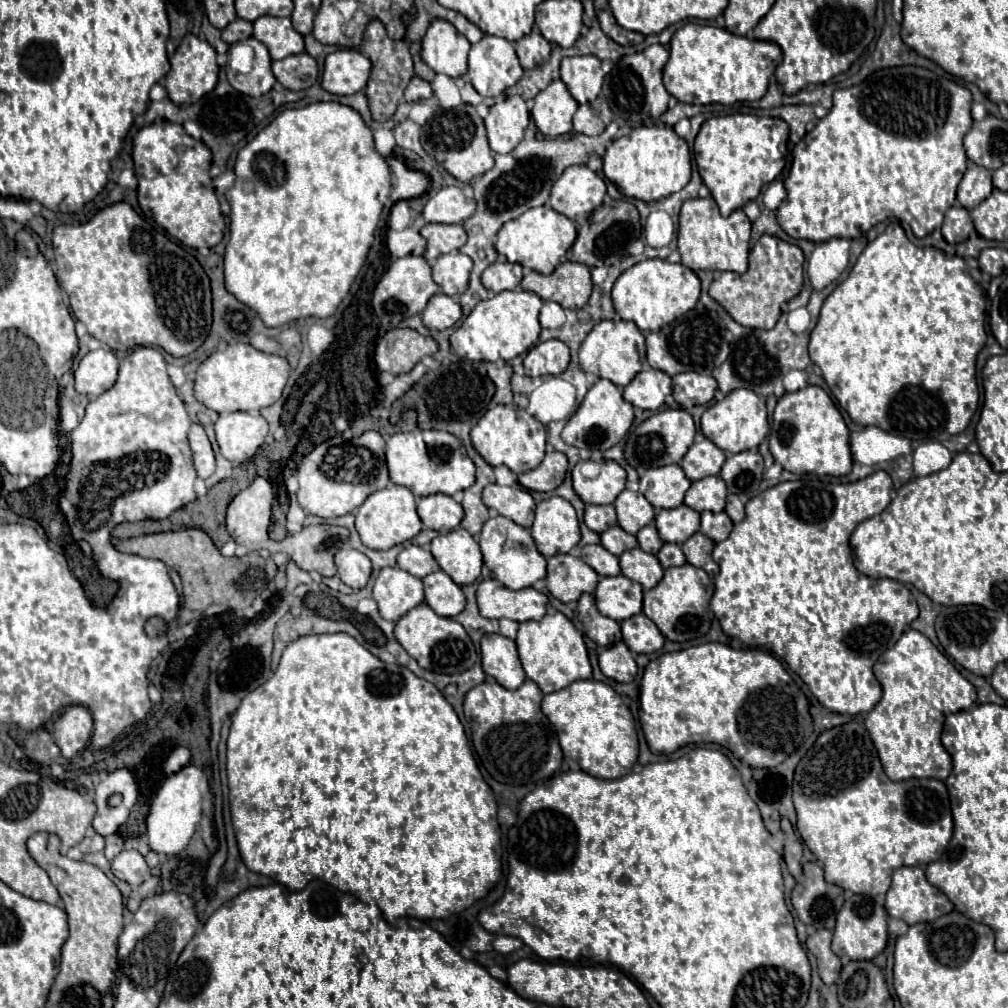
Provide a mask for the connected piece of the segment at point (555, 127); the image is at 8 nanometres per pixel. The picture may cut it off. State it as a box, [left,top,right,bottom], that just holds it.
[530,79,576,137]

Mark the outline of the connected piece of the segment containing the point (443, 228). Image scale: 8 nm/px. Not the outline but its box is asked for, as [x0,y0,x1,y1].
[420,223,466,261]

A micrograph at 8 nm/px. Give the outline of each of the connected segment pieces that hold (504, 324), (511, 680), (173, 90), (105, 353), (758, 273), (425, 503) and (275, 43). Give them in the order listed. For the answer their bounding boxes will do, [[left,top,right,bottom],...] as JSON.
[[450,291,542,361],[480,633,526,689],[164,33,218,105],[74,347,118,397],[708,235,804,329],[418,493,464,533],[254,17,304,59]]

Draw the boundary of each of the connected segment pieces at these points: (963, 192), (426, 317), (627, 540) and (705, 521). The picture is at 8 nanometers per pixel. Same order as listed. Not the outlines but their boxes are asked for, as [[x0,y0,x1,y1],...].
[[958,163,992,209],[422,293,462,329],[600,525,638,555],[700,511,732,541]]

